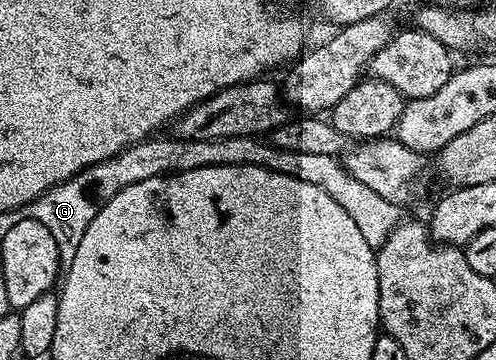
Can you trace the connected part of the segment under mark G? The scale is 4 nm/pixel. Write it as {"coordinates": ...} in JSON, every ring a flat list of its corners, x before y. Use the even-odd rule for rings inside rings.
{"coordinates":[[153,136,145,141,136,142,133,146,127,146,113,158,102,160,78,172,70,180,50,188,27,206,27,217,38,220,38,224,45,225,54,236,54,241,58,244,61,267,67,268,70,264,74,264,74,255,78,253,78,244,86,228,90,228,90,220,94,220,94,216,98,216,106,200,118,196,122,188,130,188,130,184,138,184,138,180,150,180,163,174,181,174,194,168,250,164,258,168,270,168,270,172,282,172,286,176,306,180,306,184,315,184,316,187,322,188,322,192,327,192,354,219,354,225,362,231,366,244,370,244,373,248,386,244,390,232,394,232,394,228,402,220,401,207,395,206,390,200,382,200,382,196,378,196,378,192,374,192,367,184,354,180,354,176,350,176,343,161,337,156,283,151,260,136,226,136,218,140,160,137,164,136]]}

